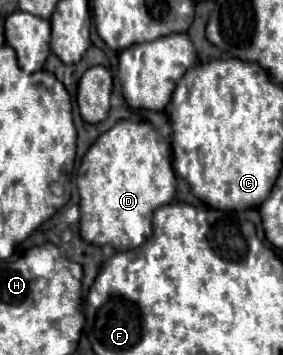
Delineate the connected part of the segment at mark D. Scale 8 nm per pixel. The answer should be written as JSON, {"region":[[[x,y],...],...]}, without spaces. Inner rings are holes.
{"region":[[[118,121],[110,131],[102,133],[84,155],[76,184],[80,195],[80,235],[86,243],[104,247],[112,245],[116,251],[140,247],[152,235],[152,215],[160,205],[174,199],[176,175],[172,169],[172,147],[148,121]]]}

